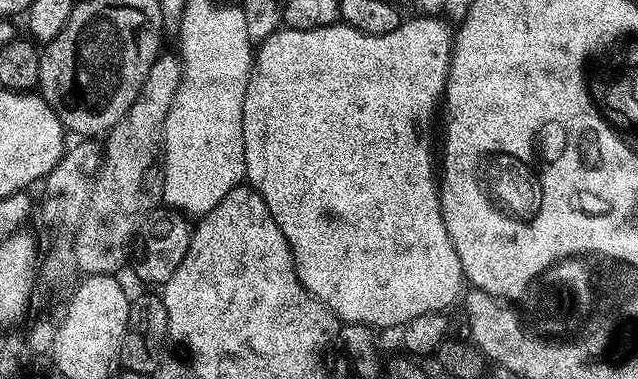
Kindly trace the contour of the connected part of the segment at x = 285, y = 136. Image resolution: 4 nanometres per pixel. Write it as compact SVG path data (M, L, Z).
M421 17L422 19L407 18L399 27L392 29L392 33L384 33L384 37L372 37L360 33L356 29L345 25L335 25L325 27L324 29L308 29L307 31L292 31L289 29L279 29L272 33L270 37L264 40L256 47L252 55L252 66L250 68L250 80L248 81L248 89L244 93L244 117L242 118L242 136L244 137L244 161L246 162L246 179L249 186L255 191L259 191L264 197L264 201L268 205L268 209L272 213L272 217L276 221L276 225L280 225L280 233L284 233L284 237L290 246L290 252L294 258L294 268L300 277L300 281L308 289L308 293L312 293L328 310L334 312L339 320L350 323L367 323L370 327L398 327L410 323L416 317L420 317L424 313L432 313L433 311L445 312L446 307L450 307L463 294L464 276L462 274L462 266L460 265L460 257L456 257L456 249L452 249L452 241L448 237L448 229L444 229L444 217L440 213L440 201L438 200L439 180L436 178L436 167L434 171L434 155L430 152L430 122L434 119L434 110L439 110L440 100L443 98L446 89L446 78L450 72L450 54L454 48L452 38L452 27L449 22L443 21L437 17Z

